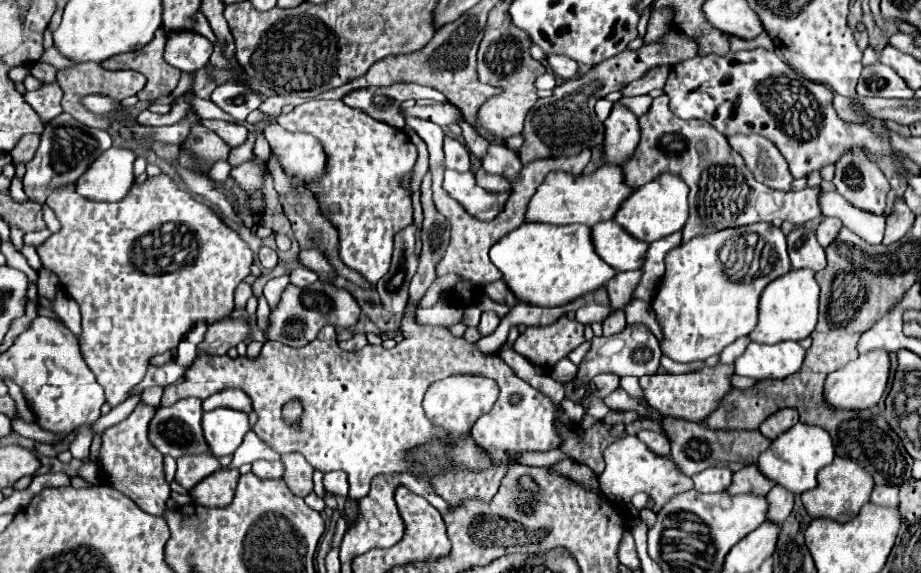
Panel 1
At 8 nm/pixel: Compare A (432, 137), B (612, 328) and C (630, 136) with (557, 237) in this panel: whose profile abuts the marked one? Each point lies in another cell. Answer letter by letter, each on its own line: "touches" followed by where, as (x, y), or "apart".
A: touches (493, 245)
B: apart
C: apart

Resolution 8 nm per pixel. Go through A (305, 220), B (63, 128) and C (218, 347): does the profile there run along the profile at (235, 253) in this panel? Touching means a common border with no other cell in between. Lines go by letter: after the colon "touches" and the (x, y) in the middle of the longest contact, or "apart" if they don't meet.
A: apart
B: touches (57, 189)
C: touches (218, 321)

